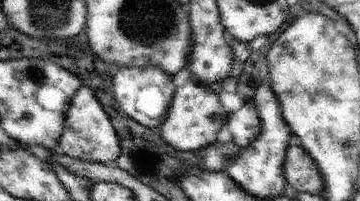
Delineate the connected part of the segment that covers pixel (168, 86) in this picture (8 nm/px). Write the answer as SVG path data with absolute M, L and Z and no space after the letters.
M159 66L119 68L116 75L113 76L112 82L114 98L126 116L146 128L159 129L164 124L170 103L177 89L172 76L168 76Z

